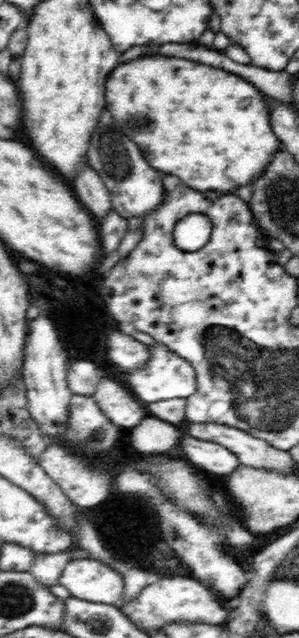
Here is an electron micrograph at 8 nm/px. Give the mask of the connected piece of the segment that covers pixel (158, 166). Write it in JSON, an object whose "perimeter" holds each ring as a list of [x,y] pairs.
{"perimeter":[[[142,56],[126,64],[118,64],[110,78],[106,79],[105,106],[110,108],[118,128],[142,148],[154,170],[178,176],[184,184],[200,193],[221,191],[227,195],[242,184],[254,182],[254,178],[266,170],[274,152],[280,150],[280,142],[270,128],[270,112],[264,104],[265,96],[260,92],[259,88],[248,84],[240,76],[212,66],[196,64],[184,58]]]}

